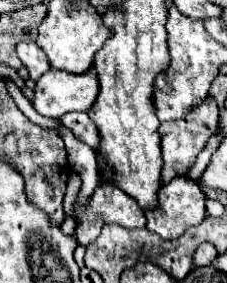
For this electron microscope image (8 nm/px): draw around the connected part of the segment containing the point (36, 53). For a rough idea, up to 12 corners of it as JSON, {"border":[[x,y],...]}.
{"border":[[34,41],[20,43],[18,57],[38,81],[50,69],[46,53]]}

